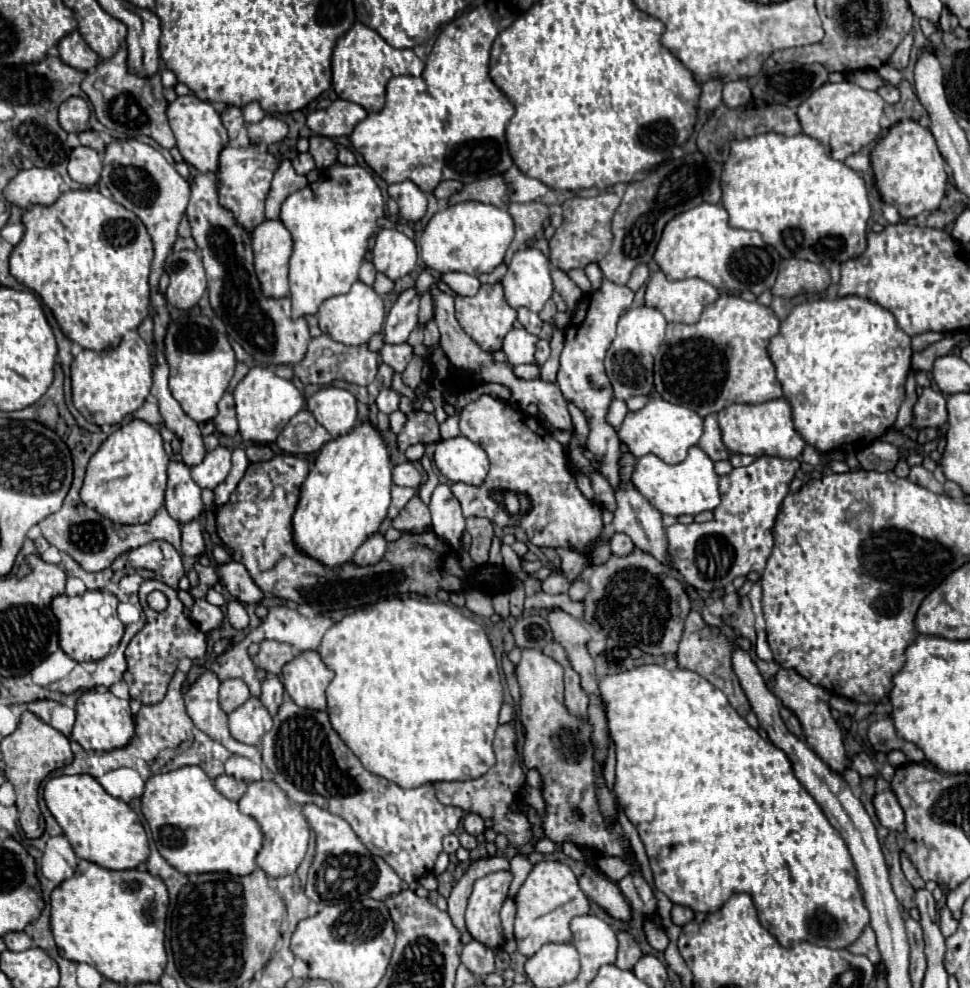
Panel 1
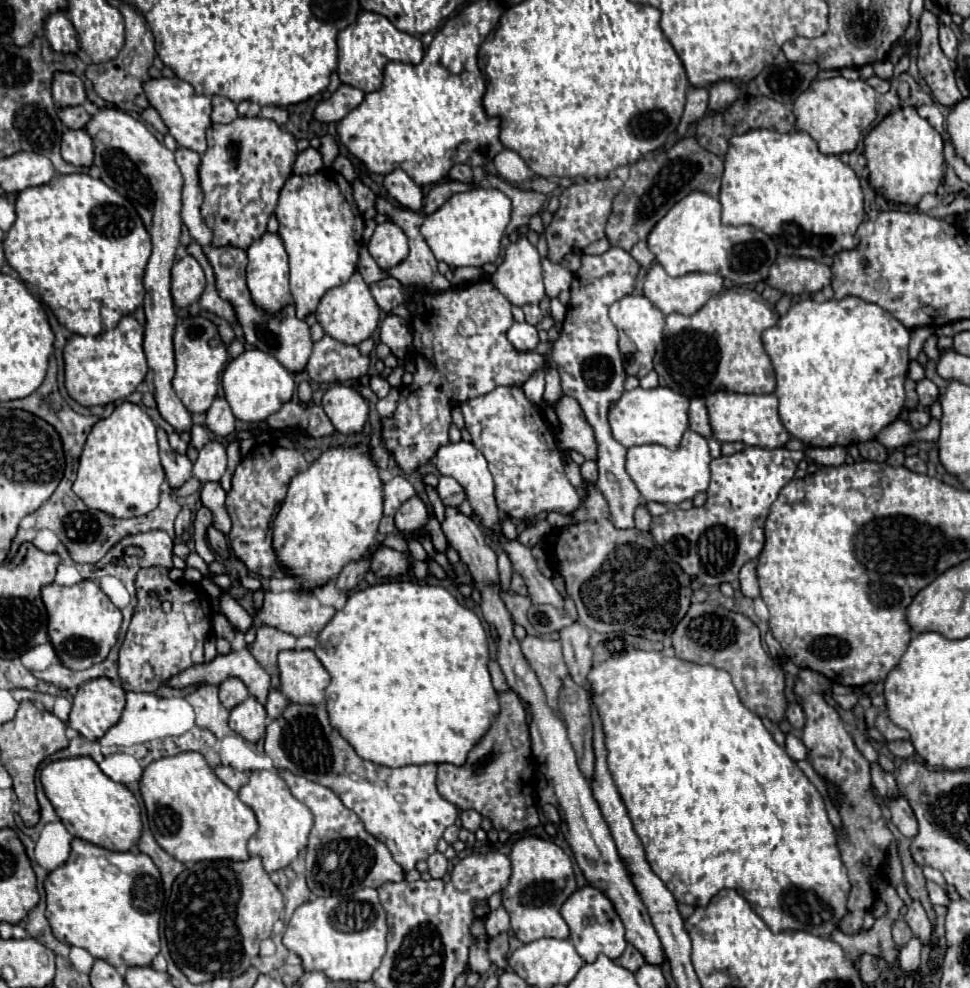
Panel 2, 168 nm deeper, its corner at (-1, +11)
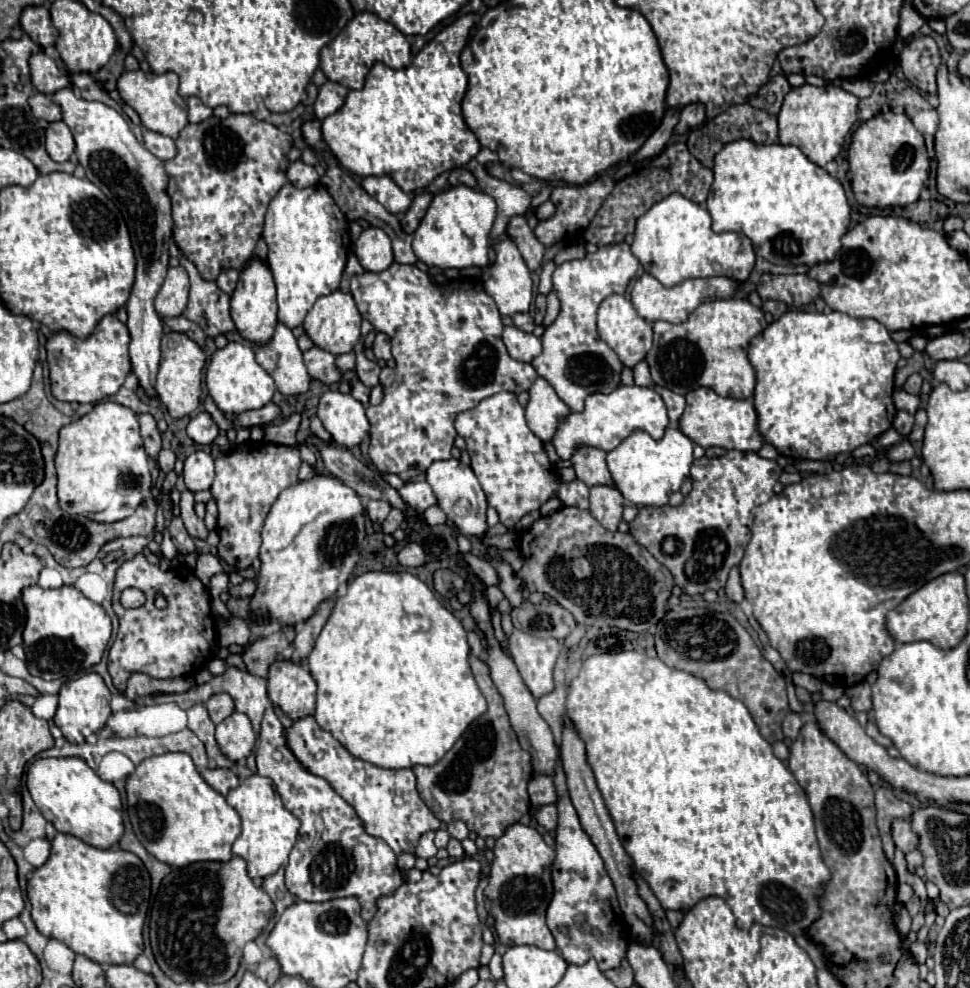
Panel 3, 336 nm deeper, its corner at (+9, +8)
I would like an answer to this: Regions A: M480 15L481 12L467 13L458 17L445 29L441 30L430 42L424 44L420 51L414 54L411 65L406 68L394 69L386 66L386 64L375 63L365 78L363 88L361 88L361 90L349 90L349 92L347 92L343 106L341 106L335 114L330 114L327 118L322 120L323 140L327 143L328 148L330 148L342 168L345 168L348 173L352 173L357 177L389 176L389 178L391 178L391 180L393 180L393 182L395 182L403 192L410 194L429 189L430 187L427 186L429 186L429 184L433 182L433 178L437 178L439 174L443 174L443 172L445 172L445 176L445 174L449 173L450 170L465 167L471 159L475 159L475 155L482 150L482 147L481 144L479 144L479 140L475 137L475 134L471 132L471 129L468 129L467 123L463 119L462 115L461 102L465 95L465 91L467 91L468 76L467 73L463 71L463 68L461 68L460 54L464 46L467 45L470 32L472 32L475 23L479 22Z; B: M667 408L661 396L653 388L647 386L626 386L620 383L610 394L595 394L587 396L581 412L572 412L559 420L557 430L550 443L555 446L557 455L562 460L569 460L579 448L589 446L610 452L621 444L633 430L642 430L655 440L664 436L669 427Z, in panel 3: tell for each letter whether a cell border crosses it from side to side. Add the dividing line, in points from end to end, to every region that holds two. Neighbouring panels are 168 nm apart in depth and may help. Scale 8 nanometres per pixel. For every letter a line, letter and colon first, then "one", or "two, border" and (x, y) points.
A: one
B: one

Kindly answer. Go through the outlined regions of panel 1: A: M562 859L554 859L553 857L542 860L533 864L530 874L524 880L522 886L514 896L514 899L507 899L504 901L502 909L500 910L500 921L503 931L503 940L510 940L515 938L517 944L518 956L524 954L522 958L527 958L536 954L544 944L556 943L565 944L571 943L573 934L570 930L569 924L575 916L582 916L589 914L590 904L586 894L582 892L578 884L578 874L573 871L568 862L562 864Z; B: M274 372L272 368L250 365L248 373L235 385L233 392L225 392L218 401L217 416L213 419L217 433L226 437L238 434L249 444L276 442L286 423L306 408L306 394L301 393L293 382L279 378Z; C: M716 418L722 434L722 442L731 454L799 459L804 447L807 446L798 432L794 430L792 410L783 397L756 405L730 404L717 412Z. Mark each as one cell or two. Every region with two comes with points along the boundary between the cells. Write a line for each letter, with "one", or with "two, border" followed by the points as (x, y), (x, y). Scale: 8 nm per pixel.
A: two, border (513, 899), (515, 906), (512, 926), (513, 936)
B: two, border (231, 393), (235, 413), (238, 433)
C: one

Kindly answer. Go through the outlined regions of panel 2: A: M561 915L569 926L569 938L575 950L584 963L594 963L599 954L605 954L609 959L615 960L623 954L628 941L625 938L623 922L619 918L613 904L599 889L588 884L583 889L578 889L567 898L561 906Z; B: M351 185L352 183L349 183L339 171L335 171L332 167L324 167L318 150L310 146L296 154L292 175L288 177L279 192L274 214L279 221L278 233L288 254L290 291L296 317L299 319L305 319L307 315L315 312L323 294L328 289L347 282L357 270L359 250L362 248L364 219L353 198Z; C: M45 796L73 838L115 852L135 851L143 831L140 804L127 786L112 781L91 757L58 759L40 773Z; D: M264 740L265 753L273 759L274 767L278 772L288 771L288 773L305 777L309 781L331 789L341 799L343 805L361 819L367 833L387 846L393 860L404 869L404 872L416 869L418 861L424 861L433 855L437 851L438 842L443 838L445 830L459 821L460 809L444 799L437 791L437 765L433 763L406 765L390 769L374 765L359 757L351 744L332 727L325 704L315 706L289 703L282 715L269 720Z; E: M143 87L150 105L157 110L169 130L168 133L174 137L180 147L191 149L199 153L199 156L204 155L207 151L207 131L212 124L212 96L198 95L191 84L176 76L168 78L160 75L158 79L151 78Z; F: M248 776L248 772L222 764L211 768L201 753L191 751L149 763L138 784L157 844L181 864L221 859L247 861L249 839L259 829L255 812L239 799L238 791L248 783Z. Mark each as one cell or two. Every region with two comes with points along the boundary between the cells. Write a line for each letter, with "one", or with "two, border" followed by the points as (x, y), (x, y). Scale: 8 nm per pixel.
A: one
B: two, border (324, 167), (311, 174), (292, 174)
C: one
D: one
E: one
F: two, border (214, 768), (214, 774), (237, 792)

